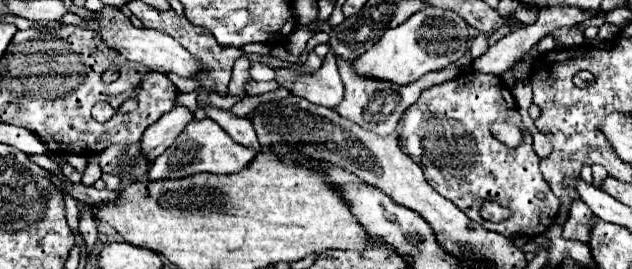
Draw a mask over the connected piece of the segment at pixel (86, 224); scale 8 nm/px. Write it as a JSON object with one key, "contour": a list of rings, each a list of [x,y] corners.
{"contour":[[[83,202],[83,216],[79,218],[79,232],[83,234],[87,248],[91,250],[97,242],[97,220],[93,218],[93,208]]]}

